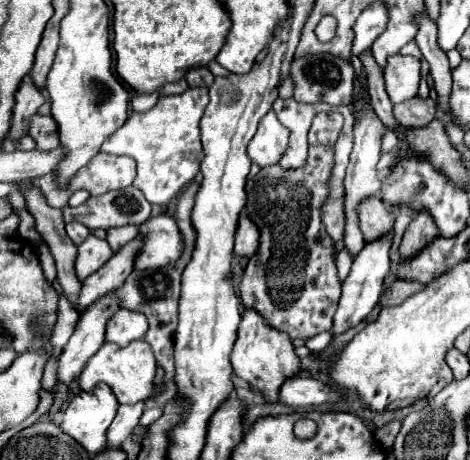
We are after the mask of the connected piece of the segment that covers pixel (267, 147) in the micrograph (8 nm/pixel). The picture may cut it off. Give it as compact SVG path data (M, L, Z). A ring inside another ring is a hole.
M268 111L268 115L260 119L256 135L248 143L250 161L262 169L278 165L288 147L288 137L290 131L276 119L274 111Z

